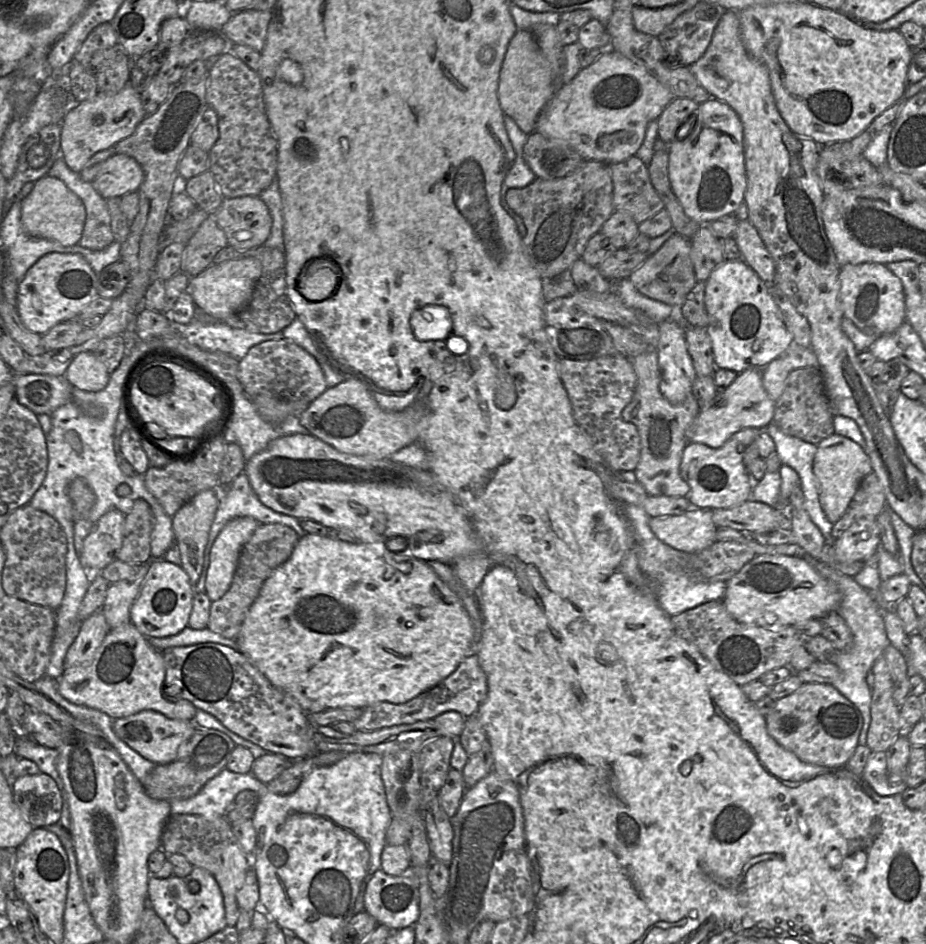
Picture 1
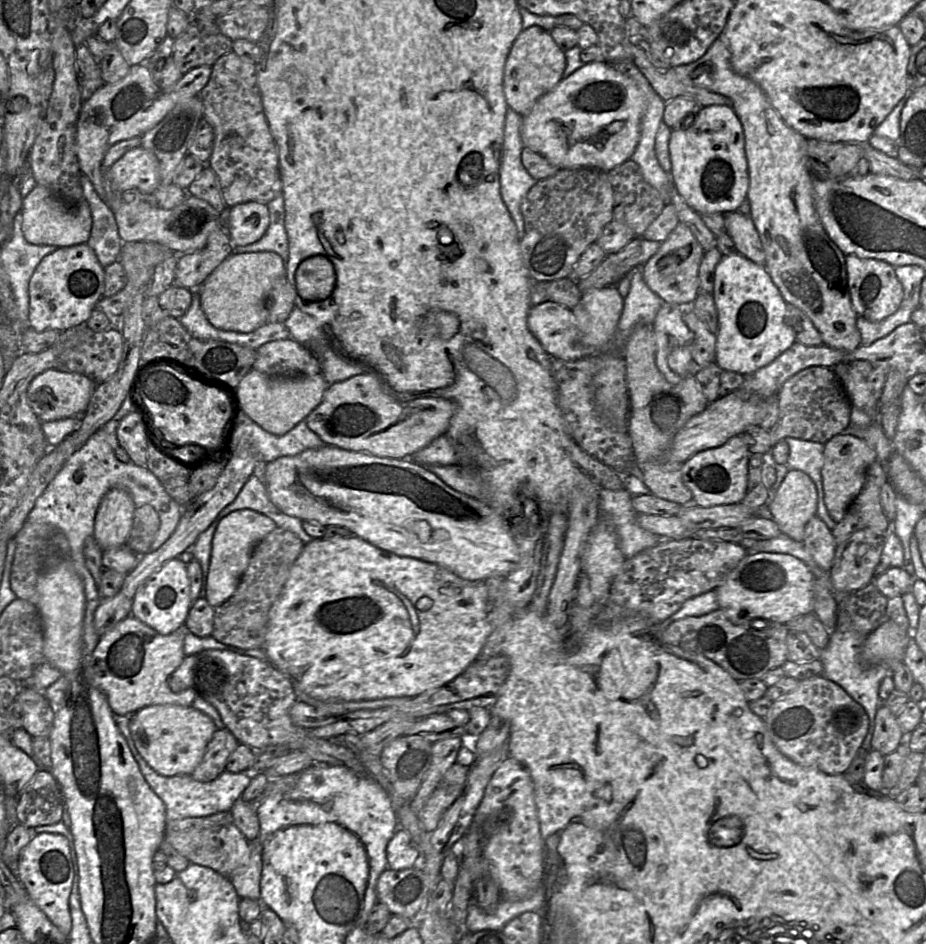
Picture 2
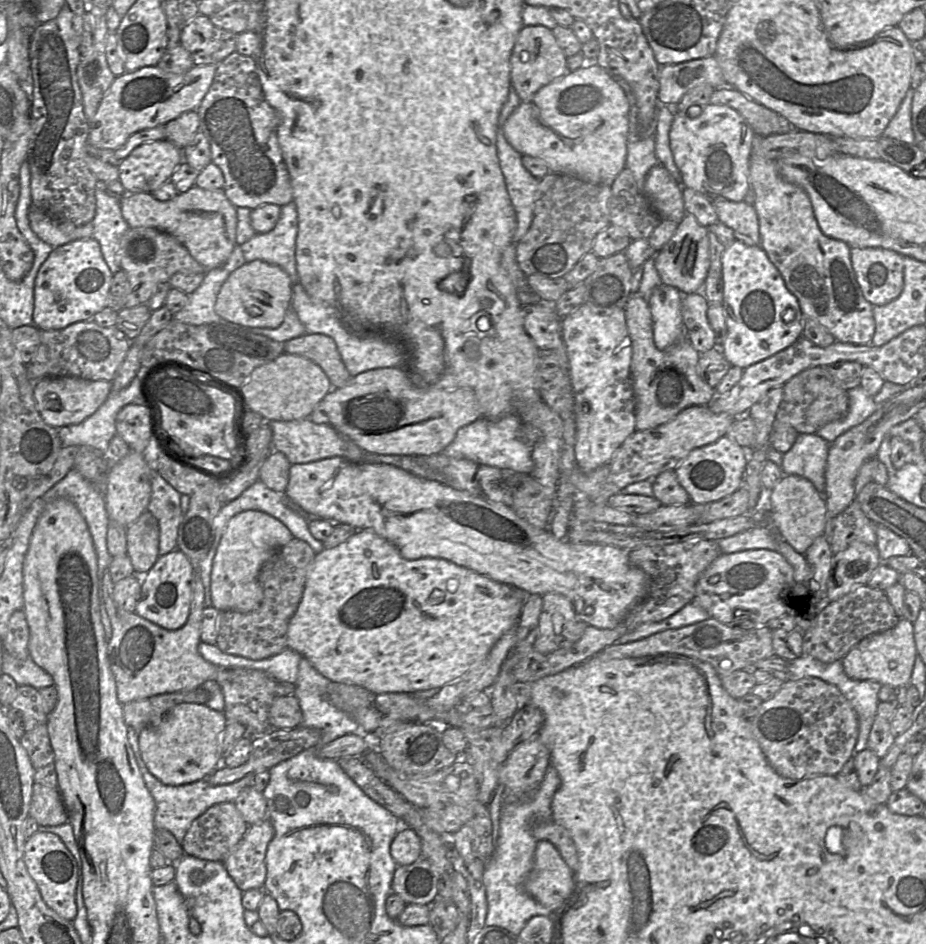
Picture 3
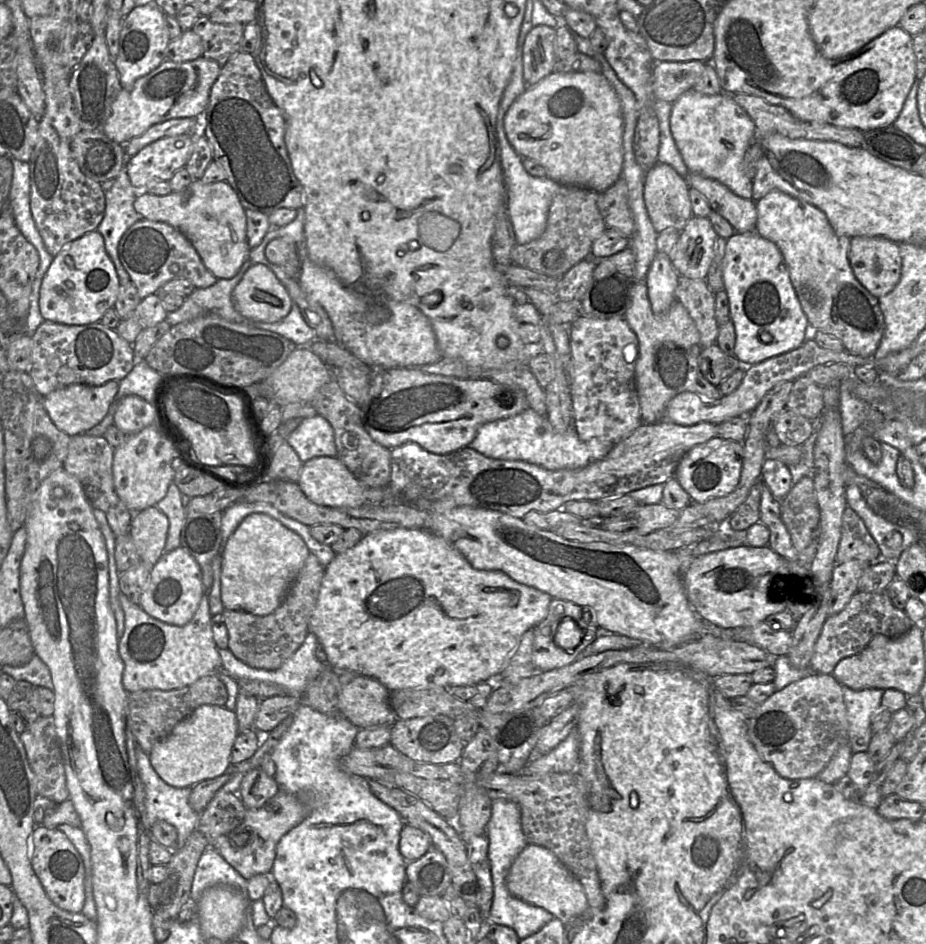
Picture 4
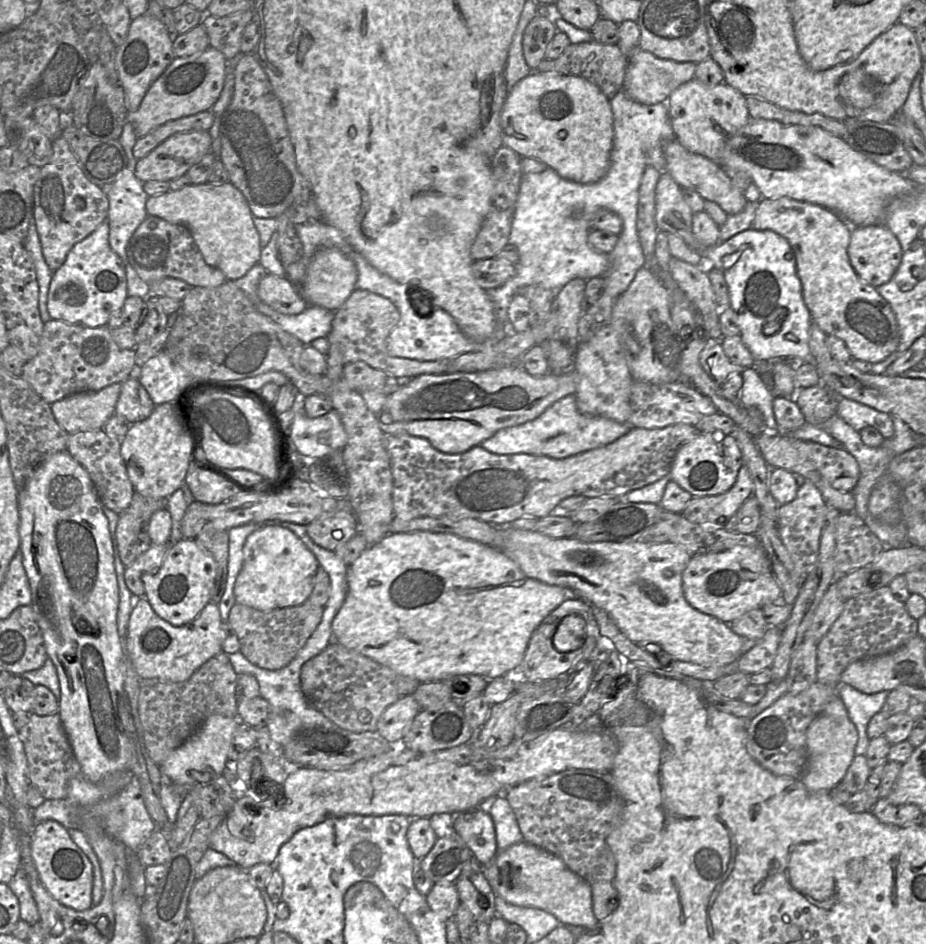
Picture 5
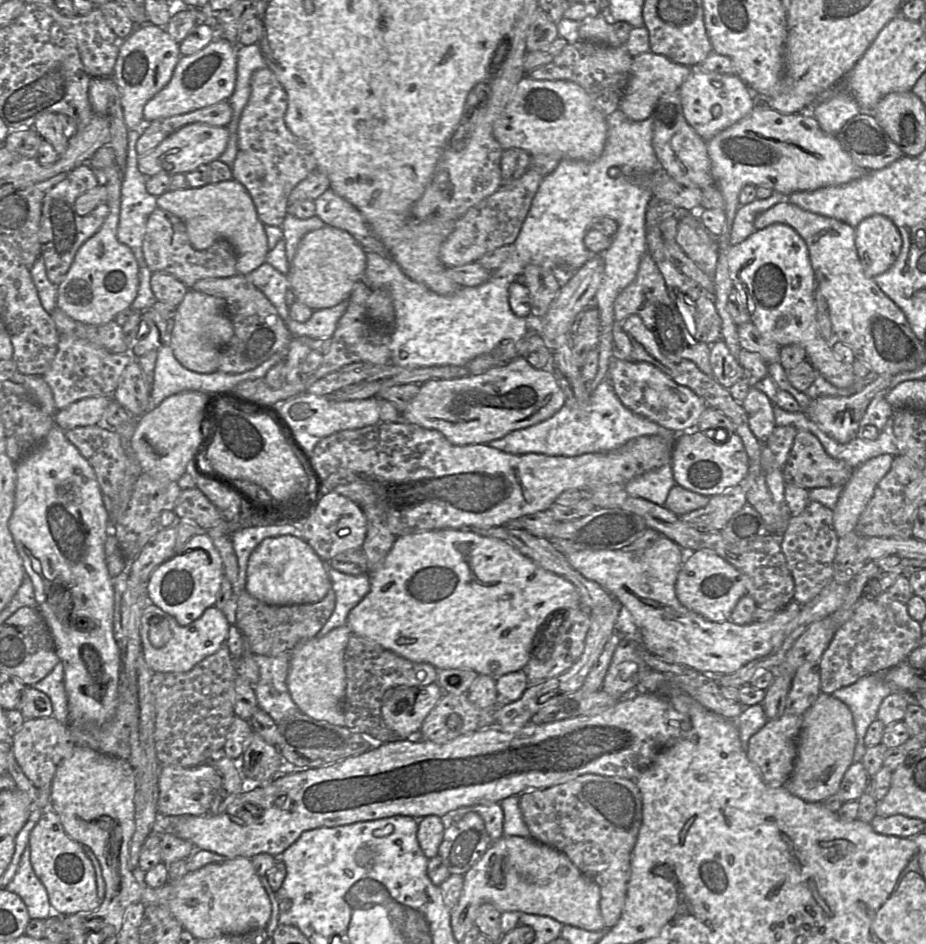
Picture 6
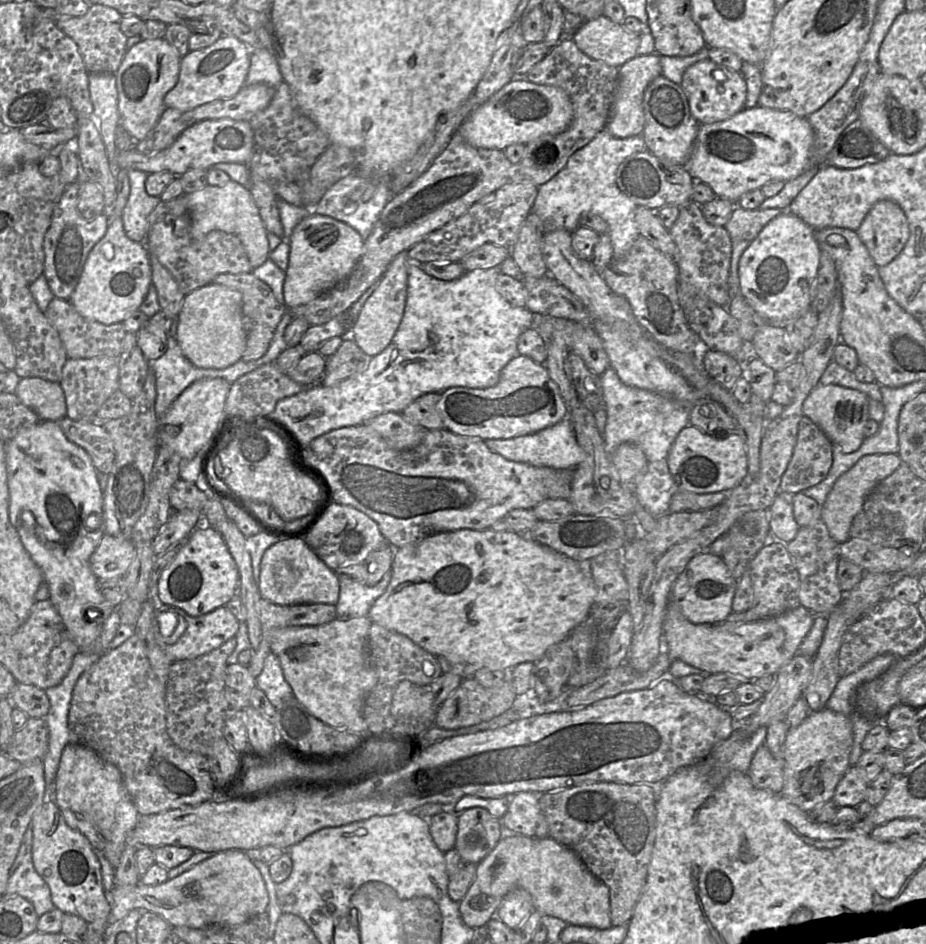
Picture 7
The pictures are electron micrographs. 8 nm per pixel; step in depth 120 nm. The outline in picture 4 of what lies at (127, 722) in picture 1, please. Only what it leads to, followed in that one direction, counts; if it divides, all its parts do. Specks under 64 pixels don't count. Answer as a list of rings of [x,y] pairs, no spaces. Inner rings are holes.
[[[202,705],[180,721],[169,735],[155,743],[148,757],[152,767],[165,783],[176,788],[193,787],[227,771],[238,733],[234,711],[224,706]]]

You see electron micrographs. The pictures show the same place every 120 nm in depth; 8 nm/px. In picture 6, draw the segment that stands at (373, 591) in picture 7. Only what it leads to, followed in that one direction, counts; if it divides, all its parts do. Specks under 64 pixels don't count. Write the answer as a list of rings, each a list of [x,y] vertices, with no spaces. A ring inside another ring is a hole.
[[[329,562],[325,563],[331,580],[331,588],[335,592],[335,608],[328,621],[316,634],[316,638],[321,638],[333,629],[346,624],[349,612],[370,590],[368,574],[344,574],[332,568]]]

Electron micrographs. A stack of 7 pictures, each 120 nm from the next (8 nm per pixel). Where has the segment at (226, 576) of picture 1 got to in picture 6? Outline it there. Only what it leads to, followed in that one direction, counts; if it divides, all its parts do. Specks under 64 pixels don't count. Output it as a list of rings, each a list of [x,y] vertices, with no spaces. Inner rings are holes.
[[[288,534],[265,538],[249,557],[246,589],[266,604],[311,604],[322,600],[330,588],[331,580],[325,561],[302,538]]]

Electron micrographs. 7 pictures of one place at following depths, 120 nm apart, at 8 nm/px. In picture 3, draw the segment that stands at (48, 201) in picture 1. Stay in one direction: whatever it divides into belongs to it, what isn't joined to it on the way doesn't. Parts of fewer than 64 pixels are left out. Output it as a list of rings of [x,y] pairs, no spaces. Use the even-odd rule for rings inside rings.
[[[34,206],[30,208],[28,218],[33,232],[54,248],[75,240],[92,238],[92,222],[78,227],[74,225],[57,226],[43,211]]]

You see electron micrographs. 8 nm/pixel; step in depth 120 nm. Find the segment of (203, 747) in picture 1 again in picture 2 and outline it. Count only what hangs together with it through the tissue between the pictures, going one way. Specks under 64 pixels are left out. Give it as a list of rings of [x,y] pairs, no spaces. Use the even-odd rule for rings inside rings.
[[[225,728],[214,732],[201,762],[190,775],[194,780],[209,782],[225,771],[226,762],[239,741]]]

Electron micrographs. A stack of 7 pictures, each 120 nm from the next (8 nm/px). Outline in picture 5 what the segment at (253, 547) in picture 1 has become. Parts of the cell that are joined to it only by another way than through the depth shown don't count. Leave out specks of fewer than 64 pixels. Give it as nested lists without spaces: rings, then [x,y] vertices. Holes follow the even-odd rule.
[[[323,567],[317,569],[314,587],[309,598],[302,604],[261,611],[235,603],[227,622],[234,629],[240,643],[240,652],[252,664],[267,670],[279,670],[290,663],[307,639],[319,625],[330,596],[330,580]]]

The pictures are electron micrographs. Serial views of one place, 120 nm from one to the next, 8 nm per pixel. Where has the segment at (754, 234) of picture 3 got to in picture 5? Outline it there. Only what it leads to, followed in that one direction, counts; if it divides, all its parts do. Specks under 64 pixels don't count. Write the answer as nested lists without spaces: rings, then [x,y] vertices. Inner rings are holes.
[[[676,138],[665,146],[665,171],[682,187],[696,191],[704,200],[717,203],[728,215],[741,212],[748,201],[734,185],[731,174],[719,163],[687,150]]]

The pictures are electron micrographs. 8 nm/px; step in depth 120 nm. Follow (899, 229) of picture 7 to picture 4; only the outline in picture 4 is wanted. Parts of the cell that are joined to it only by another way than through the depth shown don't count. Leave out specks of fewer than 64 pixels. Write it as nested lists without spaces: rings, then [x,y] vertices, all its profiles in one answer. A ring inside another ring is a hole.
[[[884,237],[850,238],[848,259],[857,280],[873,296],[891,292],[901,277],[899,244]]]

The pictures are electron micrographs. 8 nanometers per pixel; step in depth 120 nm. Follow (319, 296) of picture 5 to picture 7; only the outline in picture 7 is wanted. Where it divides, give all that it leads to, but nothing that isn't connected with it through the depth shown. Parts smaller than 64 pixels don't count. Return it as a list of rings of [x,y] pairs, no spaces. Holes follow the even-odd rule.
[[[314,213],[295,226],[289,245],[290,253],[283,294],[286,308],[293,308],[309,303],[343,282],[360,260],[364,240],[346,223]]]

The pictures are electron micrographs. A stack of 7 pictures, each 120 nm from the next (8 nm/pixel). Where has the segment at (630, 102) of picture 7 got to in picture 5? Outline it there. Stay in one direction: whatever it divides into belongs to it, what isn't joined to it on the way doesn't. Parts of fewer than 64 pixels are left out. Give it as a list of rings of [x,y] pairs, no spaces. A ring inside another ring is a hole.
[[[637,49],[629,57],[624,91],[632,100],[645,105],[667,103],[669,96],[681,85],[695,78],[697,63],[676,62],[656,57],[643,49]]]

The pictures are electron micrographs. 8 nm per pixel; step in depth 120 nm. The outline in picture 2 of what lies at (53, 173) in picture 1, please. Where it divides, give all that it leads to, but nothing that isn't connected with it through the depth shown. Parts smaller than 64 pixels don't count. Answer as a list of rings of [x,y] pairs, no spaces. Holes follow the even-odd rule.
[[[81,174],[80,183],[83,198],[90,207],[92,217],[91,233],[86,242],[95,252],[103,268],[118,260],[122,240],[119,236],[115,216],[97,194],[89,178]]]

